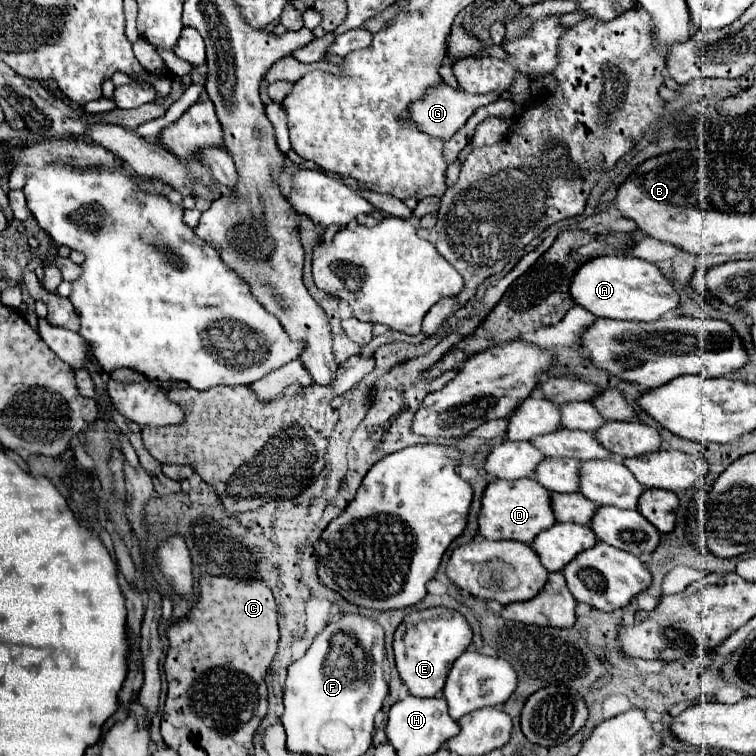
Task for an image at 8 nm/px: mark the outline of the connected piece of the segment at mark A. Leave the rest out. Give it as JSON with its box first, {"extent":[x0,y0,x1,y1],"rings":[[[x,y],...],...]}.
{"extent":[571,256,679,322],"rings":[[[599,256],[579,266],[571,280],[571,298],[597,318],[653,322],[679,306],[679,294],[651,262],[631,256]]]}

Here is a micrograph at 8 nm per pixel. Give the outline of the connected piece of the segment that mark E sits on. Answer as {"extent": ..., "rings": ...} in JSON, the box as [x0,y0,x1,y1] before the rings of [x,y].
{"extent":[395,606,473,698],"rings":[[[443,606],[411,612],[405,616],[403,622],[407,626],[407,632],[403,636],[405,654],[395,654],[397,672],[403,684],[409,688],[409,694],[421,698],[433,698],[443,690],[447,672],[457,660],[457,656],[463,654],[471,644],[473,632],[467,620],[459,612]]]}

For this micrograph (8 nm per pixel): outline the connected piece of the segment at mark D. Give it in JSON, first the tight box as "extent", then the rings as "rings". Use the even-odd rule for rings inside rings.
{"extent":[477,478,555,544],"rings":[[[521,478],[513,482],[495,480],[483,492],[477,522],[479,522],[479,534],[485,536],[487,540],[517,540],[531,544],[541,530],[555,524],[549,504],[549,490],[543,488],[533,478]]]}

